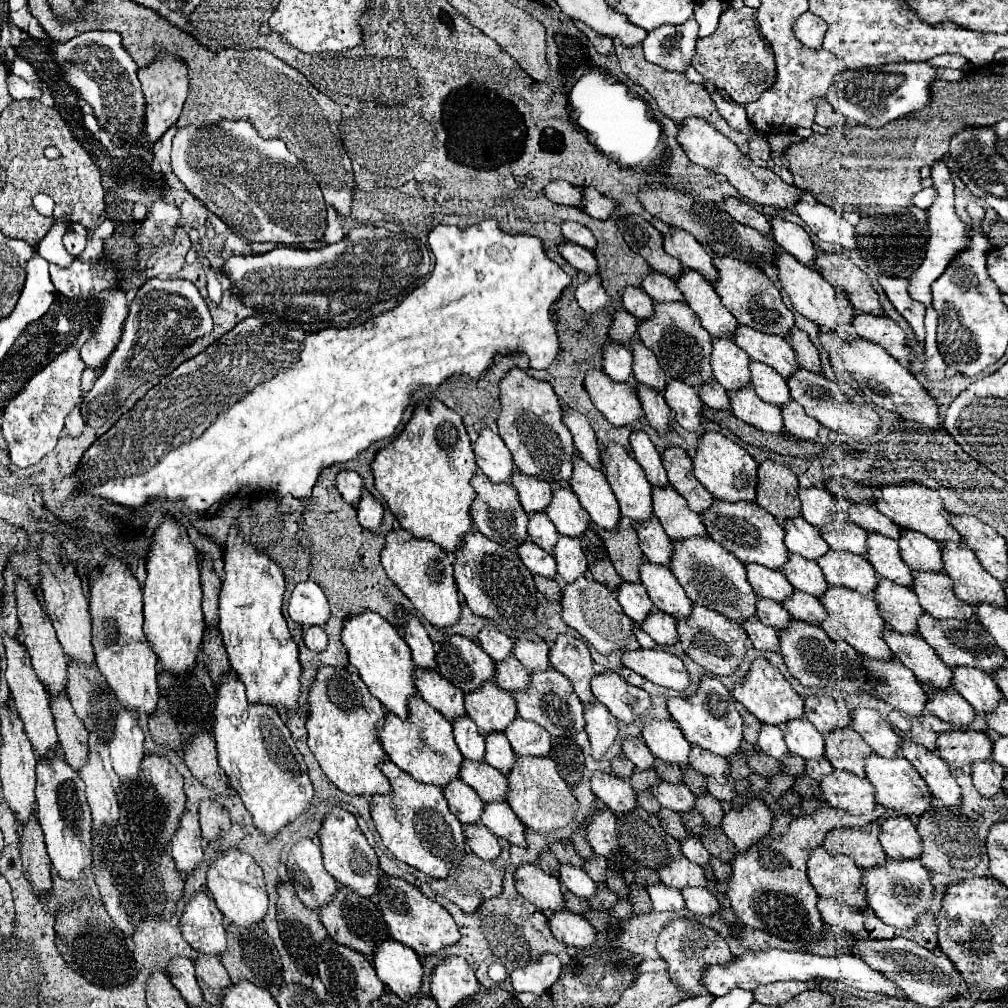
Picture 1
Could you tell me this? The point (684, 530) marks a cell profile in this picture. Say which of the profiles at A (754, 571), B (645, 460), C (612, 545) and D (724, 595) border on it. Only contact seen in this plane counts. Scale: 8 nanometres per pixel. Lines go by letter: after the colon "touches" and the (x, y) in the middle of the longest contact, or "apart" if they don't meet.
A: apart
B: touches (660, 486)
C: apart
D: touches (688, 537)

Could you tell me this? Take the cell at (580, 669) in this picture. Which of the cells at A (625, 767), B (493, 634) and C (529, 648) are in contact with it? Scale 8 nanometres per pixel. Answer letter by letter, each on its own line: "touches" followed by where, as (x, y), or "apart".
A: apart
B: apart
C: touches (548, 656)

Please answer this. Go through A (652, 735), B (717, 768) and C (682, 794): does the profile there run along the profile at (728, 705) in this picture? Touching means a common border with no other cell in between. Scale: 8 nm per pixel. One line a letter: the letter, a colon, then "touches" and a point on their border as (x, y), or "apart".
A: touches (681, 731)
B: touches (708, 750)
C: apart

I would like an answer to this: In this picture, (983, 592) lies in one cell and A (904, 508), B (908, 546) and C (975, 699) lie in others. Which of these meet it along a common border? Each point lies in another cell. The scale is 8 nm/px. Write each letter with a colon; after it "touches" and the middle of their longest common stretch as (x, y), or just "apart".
A: touches (952, 541)
B: touches (941, 557)
C: apart

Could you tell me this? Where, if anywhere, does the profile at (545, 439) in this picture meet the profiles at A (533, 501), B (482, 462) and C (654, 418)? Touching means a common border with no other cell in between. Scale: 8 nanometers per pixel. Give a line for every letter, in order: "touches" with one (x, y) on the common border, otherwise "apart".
A: touches (535, 476)
B: touches (506, 447)
C: apart

